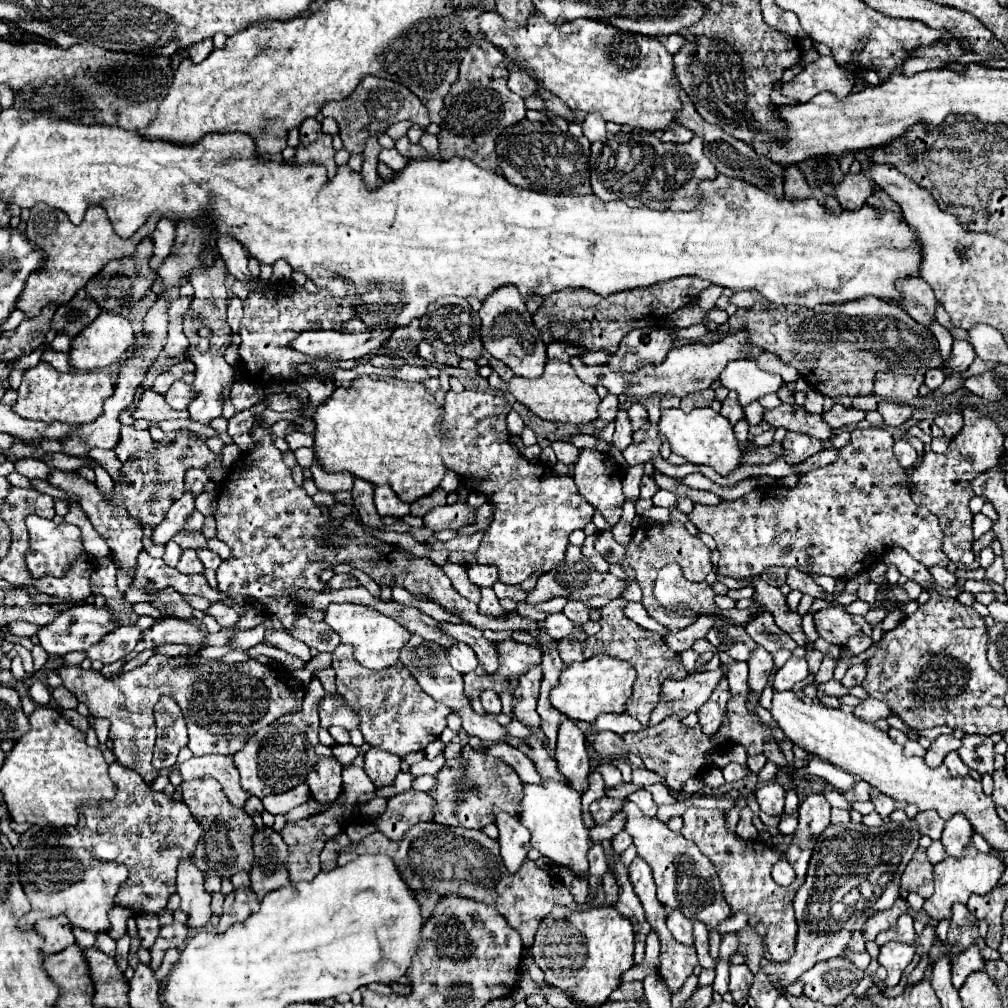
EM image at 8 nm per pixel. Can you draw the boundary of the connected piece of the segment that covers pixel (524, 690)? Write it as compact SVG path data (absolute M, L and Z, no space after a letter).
M532 666L526 674L520 676L520 686L514 692L514 718L526 726L540 726L540 716L536 712L538 690L542 682L542 666Z

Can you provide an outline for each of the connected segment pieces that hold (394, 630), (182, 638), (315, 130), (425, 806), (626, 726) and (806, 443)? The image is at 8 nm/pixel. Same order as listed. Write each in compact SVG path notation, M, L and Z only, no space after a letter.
M330 604L326 608L324 622L340 636L342 644L354 646L354 654L360 664L374 670L388 668L388 664L396 664L400 648L408 642L408 636L412 636L404 626L396 624L396 620L358 604Z
M158 620L152 628L148 628L138 646L128 654L134 658L146 648L154 648L158 644L188 644L202 648L208 638L208 630L204 624L194 624L190 620Z
M308 118L300 126L300 146L296 150L298 164L320 164L326 166L328 178L336 176L336 162L334 162L334 148L332 136L320 130L320 122L316 118Z
M410 790L388 800L384 814L374 818L378 832L390 840L402 840L404 834L418 822L430 822L434 818L436 800L428 792Z
M626 712L624 714L600 714L596 718L596 722L590 726L592 734L600 734L600 732L610 730L610 732L616 732L620 736L624 736L628 732L636 732L640 728L642 728L642 724Z
M788 432L782 442L782 448L784 448L786 462L800 464L806 458L810 458L812 454L824 450L824 442L808 436L808 434L802 434L802 432Z

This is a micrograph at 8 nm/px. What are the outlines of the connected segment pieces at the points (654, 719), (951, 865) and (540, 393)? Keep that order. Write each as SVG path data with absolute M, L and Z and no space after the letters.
M720 664L712 672L688 674L684 680L672 680L672 678L664 680L662 694L670 698L674 706L672 708L656 706L650 716L650 726L658 724L660 720L664 720L664 716L670 716L670 714L684 718L690 712L698 712L698 708L710 698L710 694L718 686L718 682L726 678L726 674L728 674L728 666Z
M970 844L968 848L964 848L964 854L960 858L948 856L942 862L934 864L934 894L924 902L924 910L934 920L950 918L952 916L952 904L956 904L956 902L966 904L970 894L990 892L998 884L1002 874L1004 874L1002 858L998 858L994 854L982 854Z
M548 360L546 364L546 370L540 378L536 380L528 380L528 378L520 378L520 376L514 376L512 380L502 380L496 372L490 374L488 378L490 386L492 388L498 388L498 390L504 390L504 392L510 392L520 404L524 404L526 408L530 408L536 416L544 418L544 420L552 420L552 422L570 422L570 424L576 424L576 426L582 426L582 424L588 424L588 422L594 422L598 418L598 404L600 404L600 398L594 390L594 386L590 384L584 384L578 376L576 376L576 370L570 362L564 362L564 360Z

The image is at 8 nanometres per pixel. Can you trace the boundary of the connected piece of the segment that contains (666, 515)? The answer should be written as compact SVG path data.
M658 506L650 508L650 510L646 512L646 516L648 516L650 520L656 520L656 522L670 522L670 518L672 518L668 508L658 508Z

